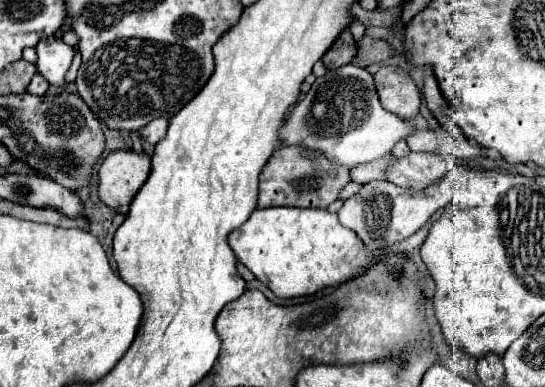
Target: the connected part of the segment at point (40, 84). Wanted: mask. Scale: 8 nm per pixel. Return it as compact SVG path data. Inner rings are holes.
M36 73L34 77L32 77L32 83L28 85L28 93L32 93L32 95L46 95L46 91L48 91L48 83L46 83L46 79L40 75L40 73Z

